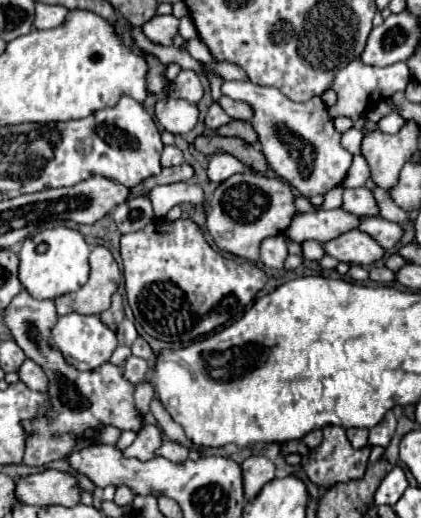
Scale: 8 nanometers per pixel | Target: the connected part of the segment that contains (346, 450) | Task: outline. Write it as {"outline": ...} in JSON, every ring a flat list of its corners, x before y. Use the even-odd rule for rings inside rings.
{"outline":[[326,425,322,431,322,443,302,461,310,481,330,487,340,481,360,479,368,467,370,445,354,449,346,439,344,429,338,425]]}

